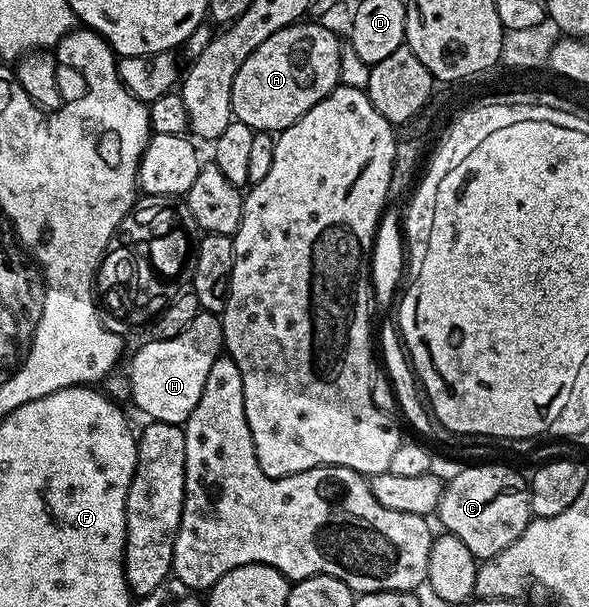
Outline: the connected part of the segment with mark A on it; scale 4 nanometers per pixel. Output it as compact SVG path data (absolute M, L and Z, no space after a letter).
M298 21L290 27L279 29L235 73L235 85L231 85L231 109L233 118L238 123L247 125L254 133L267 131L270 133L280 133L295 125L307 109L311 109L323 97L330 95L339 86L339 57L341 56L342 40L337 40L337 35L329 27L324 27L324 22Z

